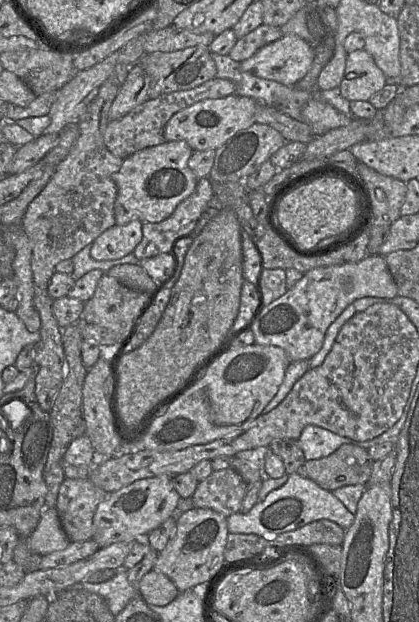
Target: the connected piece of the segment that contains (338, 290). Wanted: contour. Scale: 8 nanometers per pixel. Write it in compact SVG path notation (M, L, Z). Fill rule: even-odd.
M368 254L359 262L317 267L304 273L293 288L264 307L251 330L256 344L281 347L291 362L309 360L321 349L328 327L348 305L364 297L394 298L397 294L385 256Z

